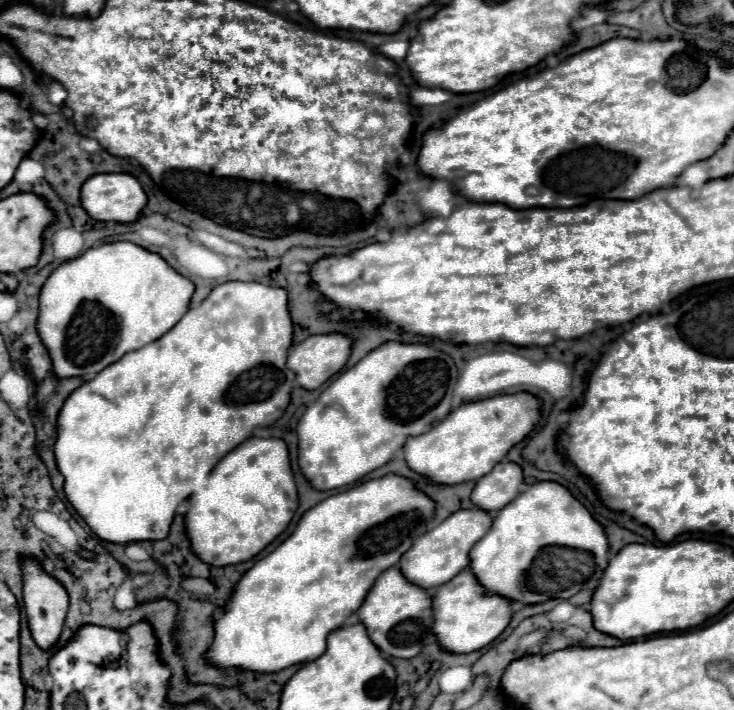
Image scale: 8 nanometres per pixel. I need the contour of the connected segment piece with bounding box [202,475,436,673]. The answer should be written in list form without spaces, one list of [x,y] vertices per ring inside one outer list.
[[[398,475],[370,479],[330,495],[310,507],[296,523],[296,529],[242,575],[228,605],[214,617],[214,641],[202,655],[204,661],[216,669],[236,667],[240,671],[276,673],[290,665],[318,659],[326,651],[328,633],[338,629],[342,621],[360,607],[376,575],[398,565],[400,555],[408,551],[412,541],[434,525],[434,501],[416,491],[412,481]]]

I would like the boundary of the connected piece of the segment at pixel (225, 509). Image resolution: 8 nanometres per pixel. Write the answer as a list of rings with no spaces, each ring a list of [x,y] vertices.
[[[274,437],[246,439],[244,443],[240,443],[240,447],[234,447],[216,463],[212,475],[208,477],[208,483],[200,491],[194,491],[188,501],[190,509],[184,515],[184,529],[186,537],[190,539],[190,549],[200,561],[214,567],[224,567],[252,559],[288,527],[298,509],[298,493],[290,469],[286,443]]]

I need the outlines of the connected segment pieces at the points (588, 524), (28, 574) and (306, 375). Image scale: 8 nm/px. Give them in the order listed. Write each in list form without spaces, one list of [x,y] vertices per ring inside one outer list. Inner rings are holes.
[[[542,481],[542,483],[530,485],[530,489],[520,493],[512,503],[508,503],[504,509],[500,509],[494,515],[488,533],[472,547],[468,557],[470,557],[470,565],[468,565],[470,571],[476,575],[478,583],[486,589],[488,595],[500,595],[512,603],[534,605],[534,603],[544,603],[556,597],[560,599],[572,597],[572,593],[568,595],[568,587],[580,587],[590,575],[594,575],[596,571],[594,561],[600,569],[606,567],[608,541],[602,525],[592,519],[592,515],[584,509],[584,505],[580,505],[570,495],[568,489],[552,481]],[[542,551],[544,553],[564,551],[564,555],[568,555],[566,559],[582,557],[582,561],[578,559],[576,563],[582,567],[582,569],[576,567],[576,575],[584,573],[584,579],[580,577],[576,581],[568,581],[566,585],[566,581],[560,581],[556,577],[560,569],[556,569],[556,563],[548,559],[552,555],[540,555]],[[590,553],[594,555],[594,559]],[[546,595],[550,599],[544,599]]]
[[[24,559],[22,569],[24,569],[24,609],[26,609],[30,633],[32,633],[32,639],[36,641],[36,645],[46,651],[56,645],[56,641],[62,633],[64,617],[68,611],[68,593],[56,579],[52,579],[48,573],[42,571],[42,567],[36,559]]]
[[[312,335],[306,337],[300,345],[294,345],[288,353],[288,367],[296,373],[296,381],[302,389],[318,389],[332,375],[336,375],[348,361],[352,349],[352,341],[346,335]]]

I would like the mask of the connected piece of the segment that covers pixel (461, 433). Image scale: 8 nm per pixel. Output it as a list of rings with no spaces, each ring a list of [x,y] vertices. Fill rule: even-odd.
[[[530,393],[500,395],[492,399],[464,403],[450,411],[444,421],[428,433],[404,443],[404,459],[408,469],[432,481],[432,485],[458,485],[476,481],[486,475],[500,459],[506,457],[512,445],[522,441],[540,419],[540,401]]]

